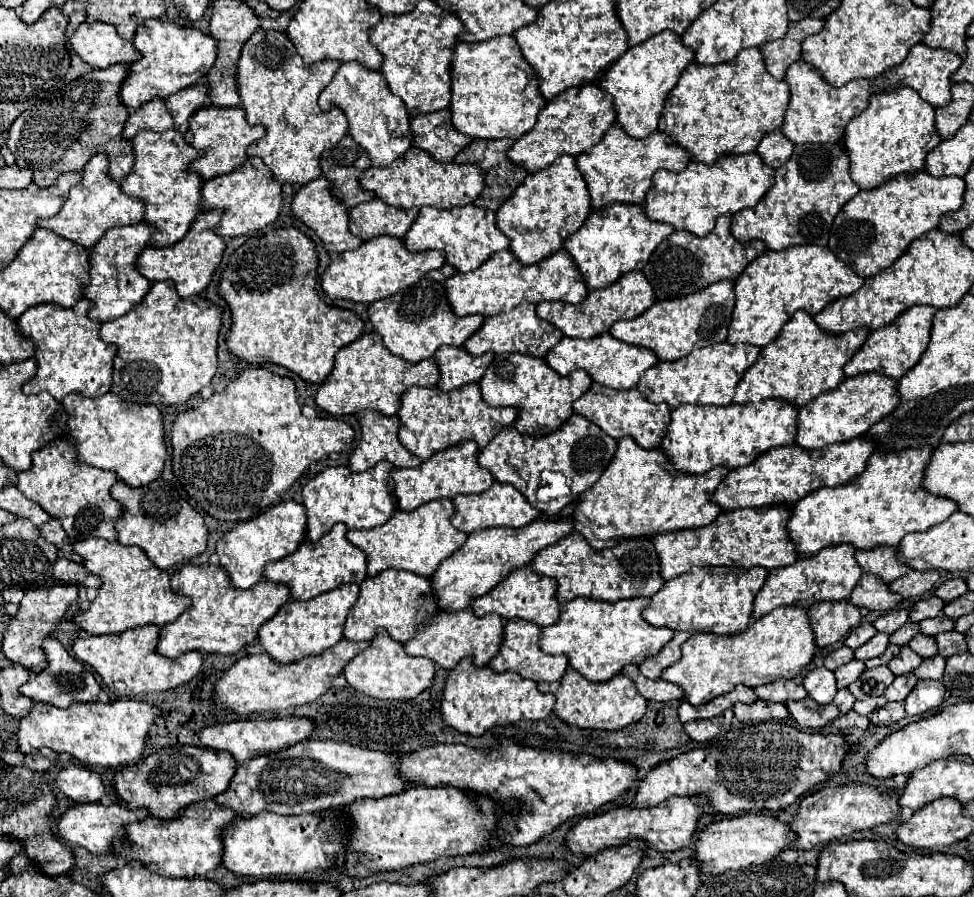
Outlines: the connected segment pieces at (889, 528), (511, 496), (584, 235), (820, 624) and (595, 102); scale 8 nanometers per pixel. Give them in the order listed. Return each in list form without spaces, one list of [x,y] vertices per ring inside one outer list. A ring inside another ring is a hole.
[[[909,447],[909,451],[875,451],[867,467],[857,479],[851,479],[849,483],[841,487],[821,487],[821,491],[811,491],[805,495],[805,499],[797,501],[791,509],[789,519],[789,535],[793,543],[797,545],[797,551],[801,557],[815,555],[823,547],[839,545],[839,543],[851,543],[857,549],[873,549],[879,545],[899,545],[899,541],[911,533],[911,531],[927,531],[929,527],[945,521],[957,507],[949,503],[947,499],[937,499],[937,495],[929,495],[929,491],[921,491],[921,479],[925,479],[925,467],[929,465],[929,457],[933,455],[931,447]]]
[[[495,481],[487,491],[477,493],[477,495],[459,495],[453,499],[455,503],[455,515],[451,519],[453,527],[465,533],[473,533],[479,529],[489,529],[489,527],[523,527],[537,517],[541,517],[541,511],[531,507],[531,503],[513,487],[507,483]]]
[[[611,203],[609,207],[595,209],[583,227],[565,241],[565,249],[573,255],[589,289],[607,287],[631,269],[643,269],[657,245],[673,233],[669,223],[649,223],[641,215],[641,205]]]
[[[847,599],[843,601],[823,601],[809,607],[809,617],[813,623],[815,641],[819,647],[829,647],[841,641],[851,629],[855,629],[861,619],[869,613],[865,607],[853,607]]]
[[[587,83],[573,87],[555,99],[551,99],[539,113],[537,125],[515,141],[515,145],[509,149],[509,159],[517,165],[521,165],[527,171],[541,171],[549,167],[559,155],[581,155],[595,147],[595,143],[601,141],[605,131],[615,123],[615,107],[613,97],[605,93],[599,85]]]

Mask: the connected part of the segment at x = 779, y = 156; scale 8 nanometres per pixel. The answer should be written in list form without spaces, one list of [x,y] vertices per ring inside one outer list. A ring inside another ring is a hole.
[[[777,129],[775,133],[771,131],[769,135],[765,135],[757,147],[757,153],[761,155],[761,159],[771,165],[773,169],[781,167],[793,153],[793,143],[789,143],[789,139],[785,139],[785,135],[781,135],[781,131]]]

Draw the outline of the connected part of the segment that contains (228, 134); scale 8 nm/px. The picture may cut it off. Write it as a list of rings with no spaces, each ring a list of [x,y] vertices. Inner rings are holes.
[[[213,105],[201,107],[189,119],[189,131],[185,133],[185,141],[195,149],[203,149],[205,155],[201,159],[195,159],[189,169],[203,175],[205,181],[209,181],[217,175],[233,173],[237,167],[245,165],[249,145],[259,141],[263,135],[265,135],[265,127],[249,125],[245,119],[245,109],[241,109],[241,107],[227,107],[227,109],[213,107]]]

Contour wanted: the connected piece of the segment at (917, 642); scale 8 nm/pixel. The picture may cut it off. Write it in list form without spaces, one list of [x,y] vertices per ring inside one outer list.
[[[917,633],[917,635],[909,641],[909,647],[911,647],[917,655],[921,655],[923,659],[937,655],[935,637],[929,637],[929,635],[923,635],[923,633]]]

